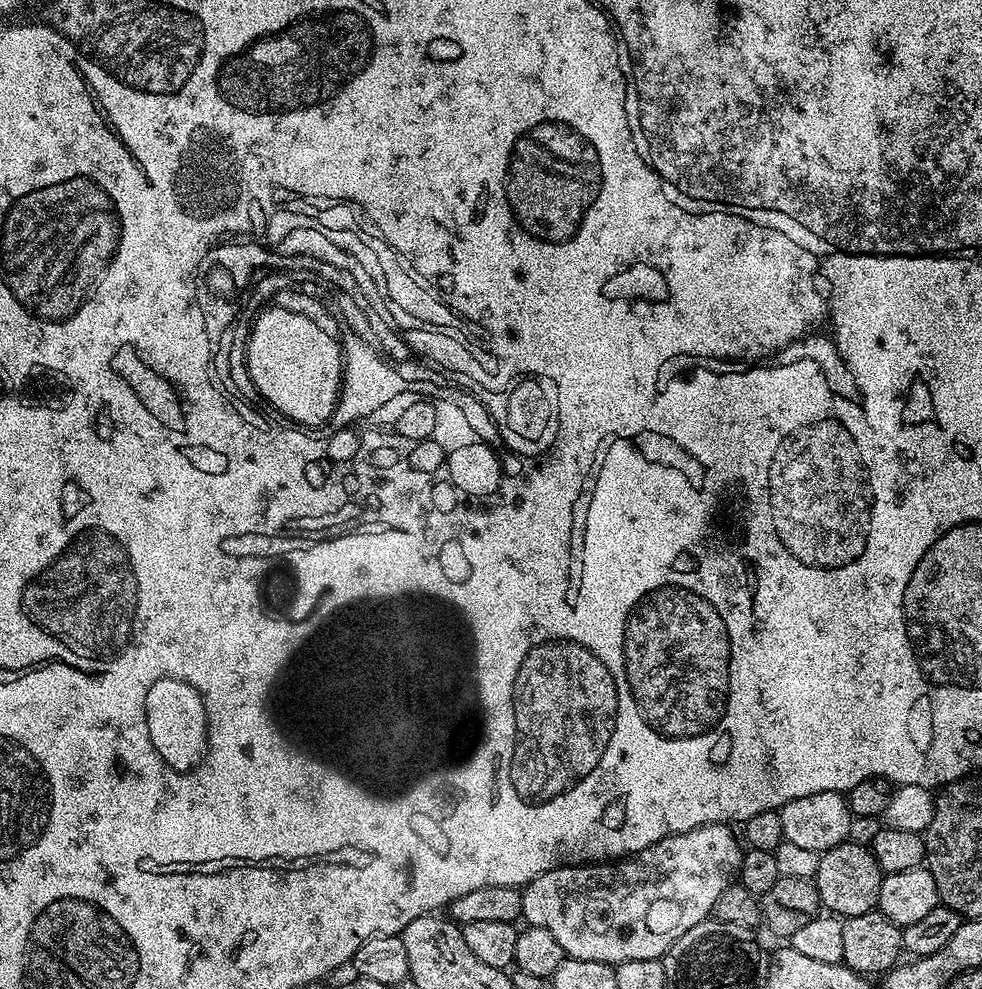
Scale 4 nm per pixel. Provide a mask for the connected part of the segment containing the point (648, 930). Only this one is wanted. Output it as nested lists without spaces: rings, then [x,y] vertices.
[[[707,824],[662,838],[646,850],[615,862],[585,862],[555,868],[528,884],[520,893],[520,915],[525,925],[550,930],[565,957],[618,965],[634,958],[659,960],[686,934],[715,913],[718,898],[737,879],[742,844],[726,824]]]

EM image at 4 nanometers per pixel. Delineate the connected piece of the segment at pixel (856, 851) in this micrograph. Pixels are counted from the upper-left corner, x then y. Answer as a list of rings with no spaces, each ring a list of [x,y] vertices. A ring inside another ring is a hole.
[[[845,842],[821,855],[814,883],[820,895],[821,905],[829,913],[847,918],[866,914],[876,908],[878,890],[884,877],[885,873],[880,871],[869,845]]]

